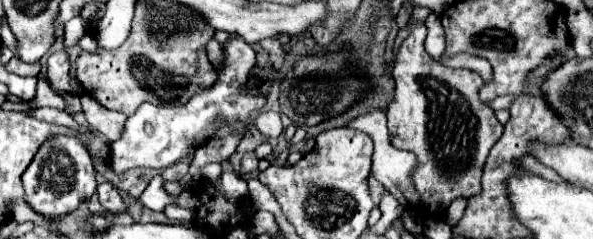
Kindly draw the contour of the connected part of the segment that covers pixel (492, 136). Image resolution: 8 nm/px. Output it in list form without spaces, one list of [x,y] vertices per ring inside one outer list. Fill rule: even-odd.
[[[413,26],[407,40],[401,44],[397,62],[393,68],[395,78],[395,94],[387,108],[387,126],[389,126],[389,140],[395,148],[411,150],[419,158],[419,166],[415,172],[415,188],[419,194],[429,192],[429,210],[445,210],[453,198],[459,196],[473,196],[481,192],[481,174],[485,160],[489,156],[491,146],[503,134],[503,126],[495,118],[495,112],[479,100],[479,88],[483,78],[467,68],[449,68],[441,62],[433,62],[423,48],[425,40],[425,26]]]

